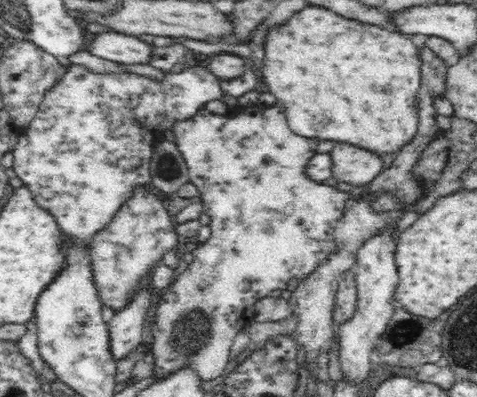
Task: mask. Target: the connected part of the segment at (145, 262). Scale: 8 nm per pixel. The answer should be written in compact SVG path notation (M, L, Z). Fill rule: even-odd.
M137 185L133 190L133 195L125 200L117 214L113 215L108 223L93 235L88 245L90 253L90 266L93 270L94 283L104 303L119 312L127 306L129 297L135 296L134 290L141 284L141 280L149 274L153 267L161 264L163 255L172 250L178 244L177 234L174 231L175 221L169 215L164 204L153 194L147 192L143 185Z

